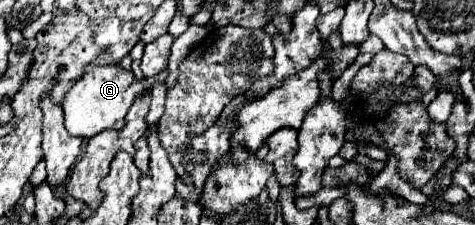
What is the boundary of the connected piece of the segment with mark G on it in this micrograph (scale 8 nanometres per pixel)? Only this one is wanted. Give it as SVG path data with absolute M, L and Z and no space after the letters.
M90 65L86 67L84 75L70 87L70 91L64 95L64 125L70 135L78 135L82 139L88 139L102 129L122 129L125 125L126 113L134 101L134 97L142 91L151 87L151 83L164 82L168 76L165 70L158 75L150 78L143 78L142 81L136 81L130 71L124 71L120 65Z

